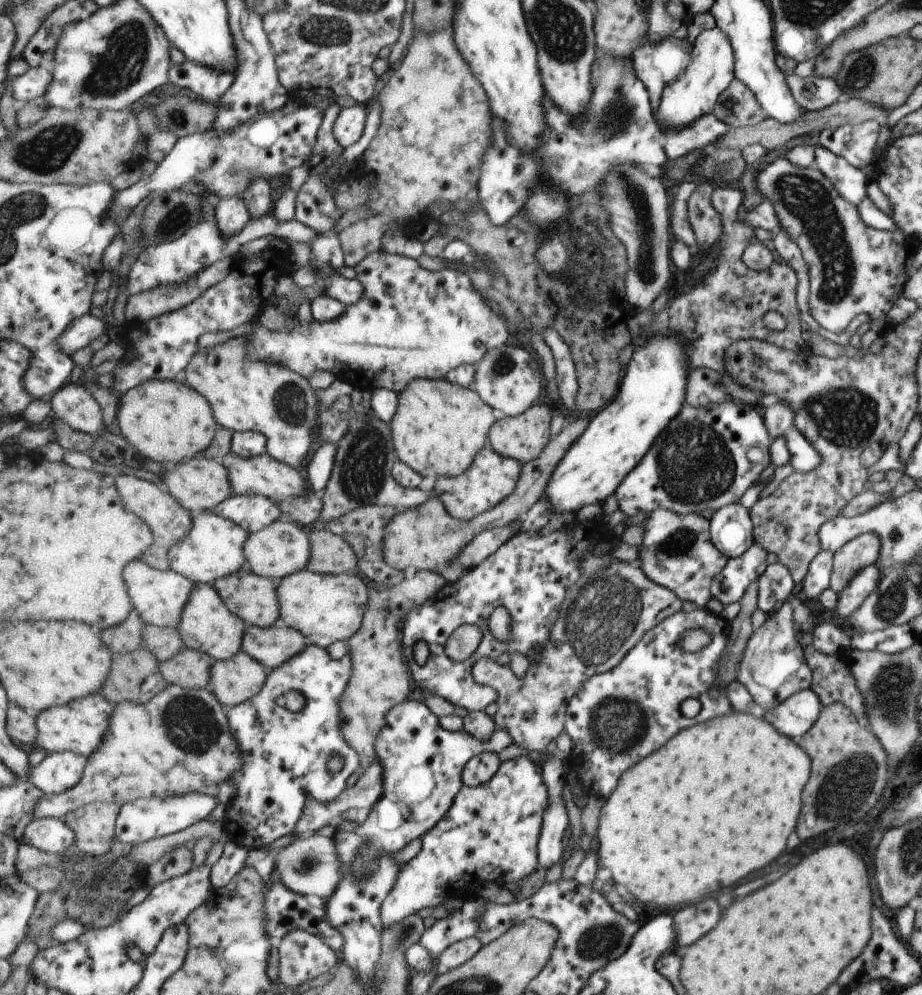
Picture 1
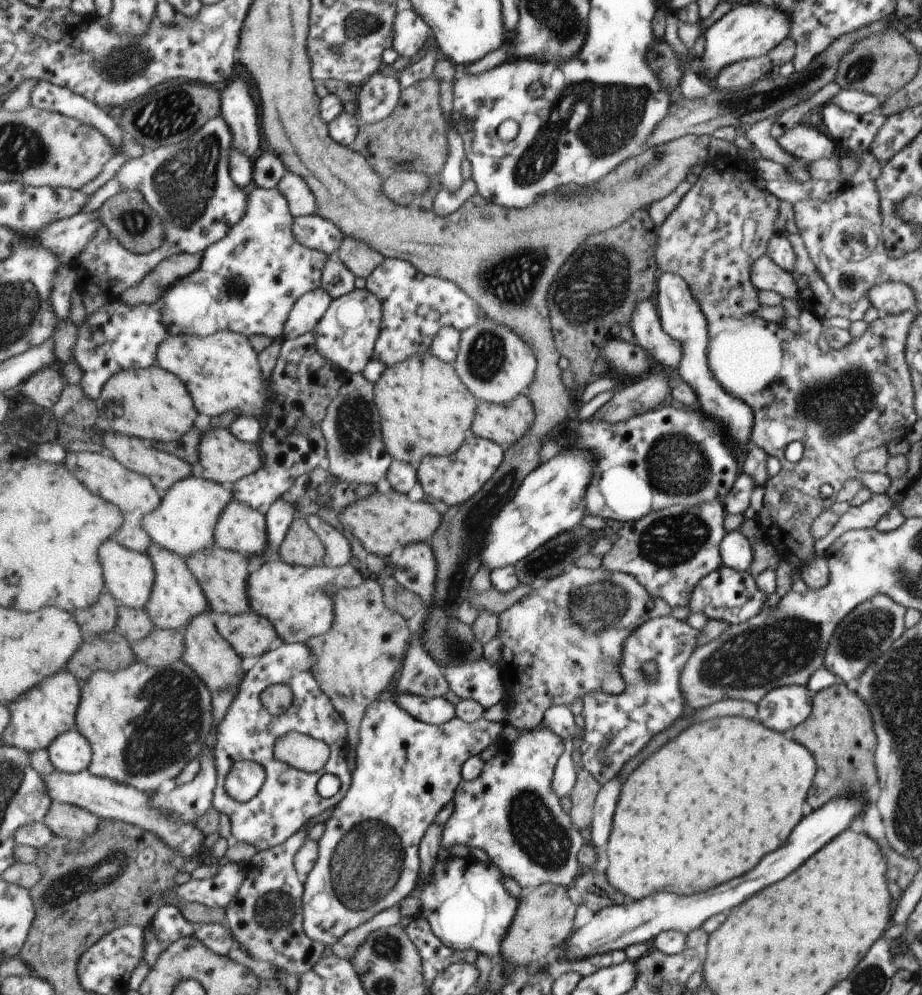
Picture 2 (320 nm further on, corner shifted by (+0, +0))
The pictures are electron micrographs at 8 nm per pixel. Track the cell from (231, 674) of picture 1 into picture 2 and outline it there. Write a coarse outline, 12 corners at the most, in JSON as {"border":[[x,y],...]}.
{"border":[[205,611],[183,628],[183,660],[213,694],[237,693],[245,670]]}

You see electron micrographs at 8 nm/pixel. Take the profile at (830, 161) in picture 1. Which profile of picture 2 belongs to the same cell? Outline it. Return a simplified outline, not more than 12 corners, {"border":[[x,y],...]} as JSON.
{"border":[[802,121],[776,141],[807,163],[832,155],[833,142]]}

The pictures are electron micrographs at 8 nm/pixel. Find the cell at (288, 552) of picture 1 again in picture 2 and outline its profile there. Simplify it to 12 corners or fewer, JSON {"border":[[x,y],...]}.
{"border":[[233,498],[215,525],[219,548],[248,558],[268,545],[265,511]]}

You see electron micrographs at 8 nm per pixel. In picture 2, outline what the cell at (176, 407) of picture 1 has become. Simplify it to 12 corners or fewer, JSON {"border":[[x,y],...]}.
{"border":[[159,364],[114,374],[96,403],[108,429],[178,441],[200,413]]}

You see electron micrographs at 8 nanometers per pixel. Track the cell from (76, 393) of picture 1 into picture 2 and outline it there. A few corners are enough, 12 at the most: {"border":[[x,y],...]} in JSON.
{"border":[[48,366],[23,383],[22,393],[35,404],[51,409],[63,382]]}

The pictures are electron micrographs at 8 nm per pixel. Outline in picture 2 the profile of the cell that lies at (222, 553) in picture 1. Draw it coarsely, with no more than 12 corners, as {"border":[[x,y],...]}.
{"border":[[200,473],[142,518],[153,543],[187,558],[216,546],[233,498]]}

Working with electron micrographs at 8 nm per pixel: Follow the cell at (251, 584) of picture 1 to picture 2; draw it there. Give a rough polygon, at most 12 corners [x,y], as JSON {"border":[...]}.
{"border":[[215,546],[185,560],[214,615],[251,610],[246,555]]}

